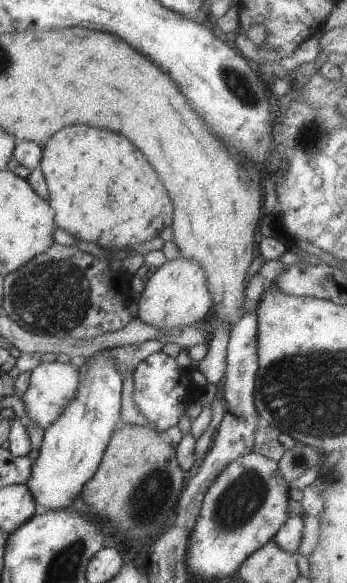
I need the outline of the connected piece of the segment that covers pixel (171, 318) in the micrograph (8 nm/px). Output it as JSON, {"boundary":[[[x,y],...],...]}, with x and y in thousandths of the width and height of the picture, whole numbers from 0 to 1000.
{"boundary":[[[519,439],[481,446],[429,475],[398,520],[398,545],[424,557],[496,566],[550,557],[591,556],[611,513],[585,460],[556,446]]]}

